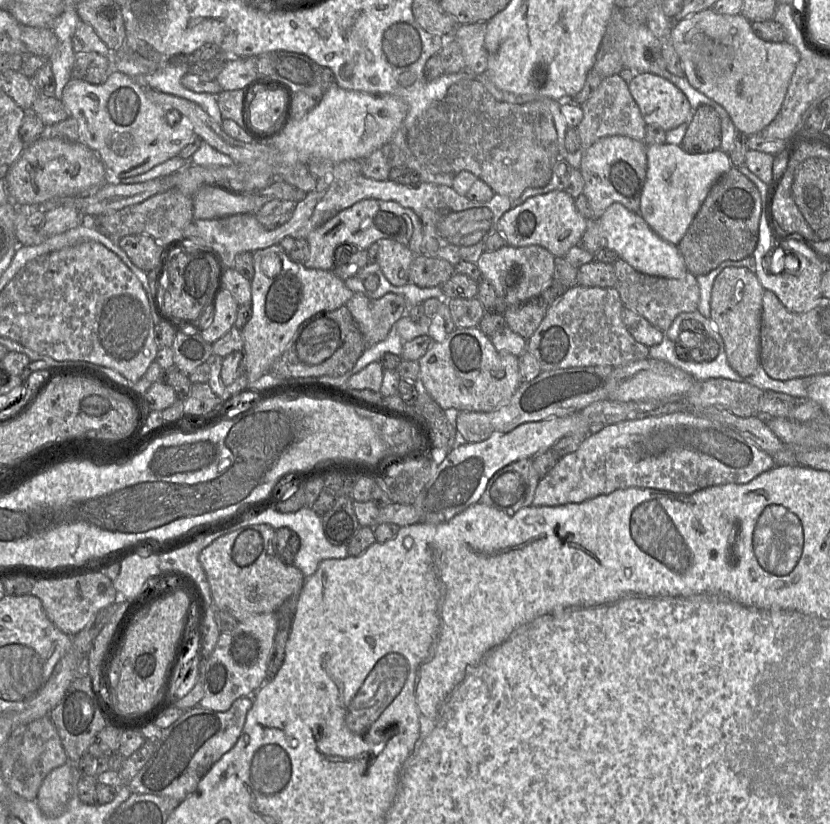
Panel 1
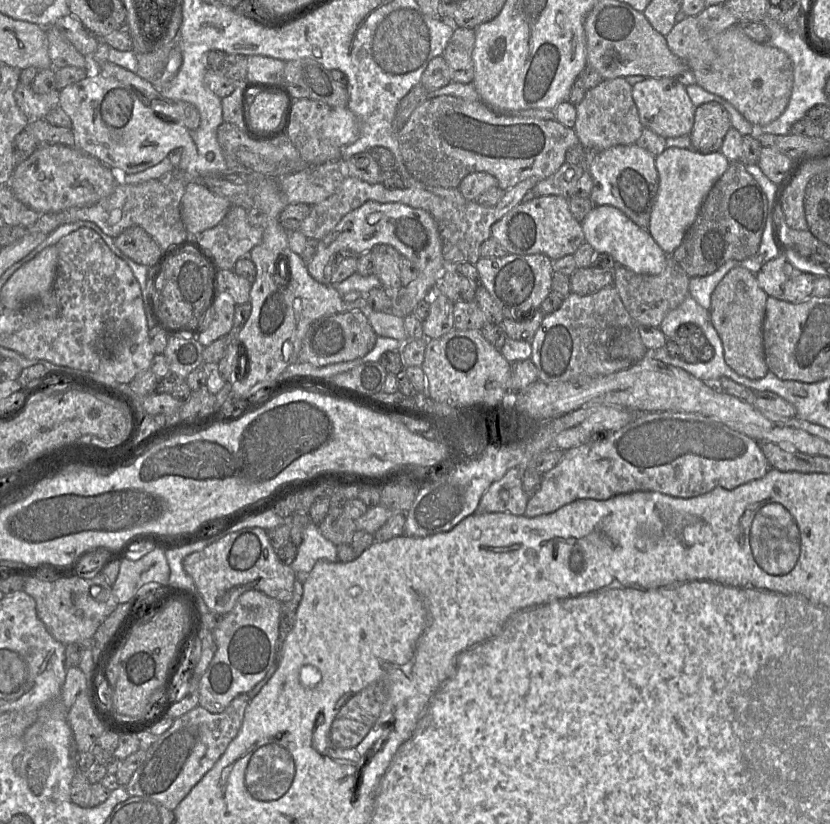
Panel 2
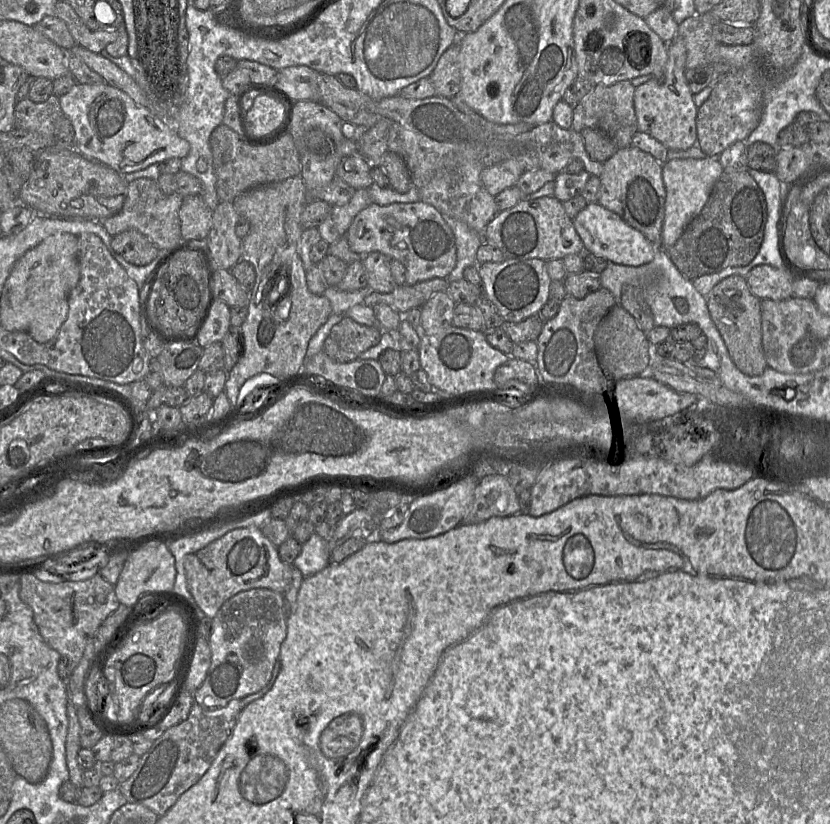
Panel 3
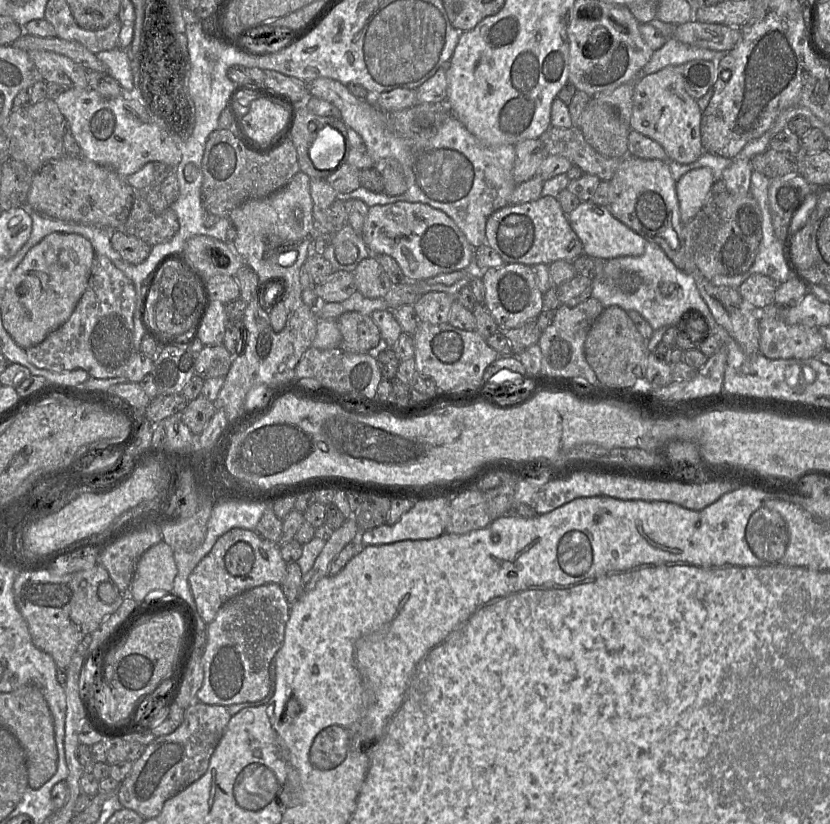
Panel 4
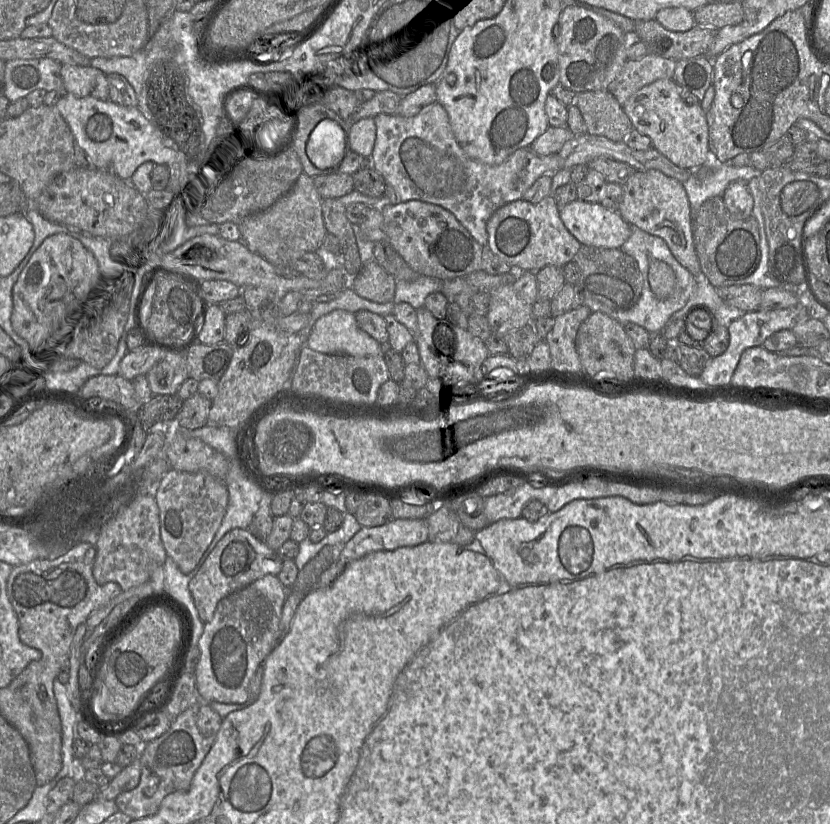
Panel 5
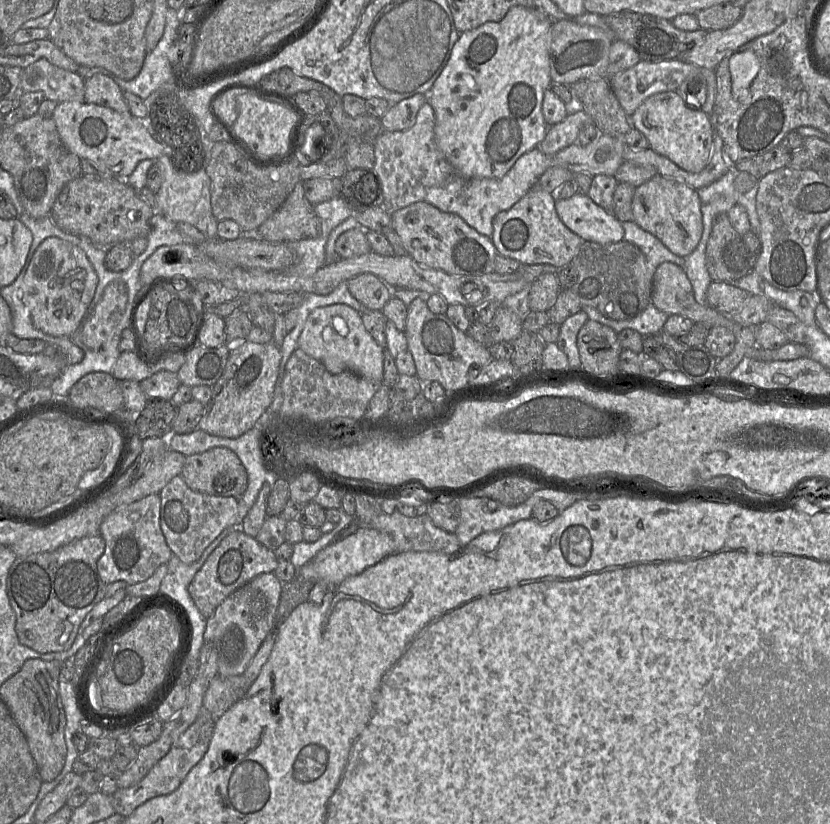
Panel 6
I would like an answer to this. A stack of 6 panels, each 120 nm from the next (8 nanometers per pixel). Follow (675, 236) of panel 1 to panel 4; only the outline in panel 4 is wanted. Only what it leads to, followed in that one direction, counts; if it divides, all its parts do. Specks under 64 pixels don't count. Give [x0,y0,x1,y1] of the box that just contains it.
[676,167,714,224]

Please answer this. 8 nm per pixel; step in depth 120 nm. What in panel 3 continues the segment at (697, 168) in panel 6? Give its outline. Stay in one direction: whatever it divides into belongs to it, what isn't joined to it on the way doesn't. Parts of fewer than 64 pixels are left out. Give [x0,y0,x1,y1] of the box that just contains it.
[634,37,698,150]

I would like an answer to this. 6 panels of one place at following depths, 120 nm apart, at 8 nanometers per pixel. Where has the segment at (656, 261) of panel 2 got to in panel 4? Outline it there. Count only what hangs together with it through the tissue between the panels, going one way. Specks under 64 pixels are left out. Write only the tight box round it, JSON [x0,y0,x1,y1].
[567,201,647,261]

